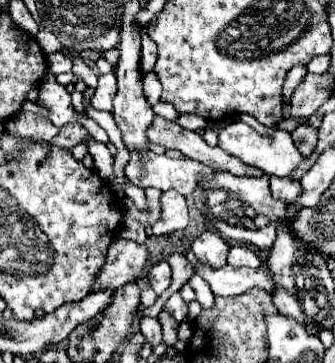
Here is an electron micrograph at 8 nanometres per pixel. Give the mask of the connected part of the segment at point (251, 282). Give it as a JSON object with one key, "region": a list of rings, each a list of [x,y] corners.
{"region":[[[188,252],[188,260],[194,264],[196,272],[210,284],[212,292],[216,296],[240,296],[252,288],[262,288],[272,294],[272,278],[268,278],[268,268],[236,268],[236,266],[222,266],[222,268],[212,268],[198,264],[196,256]]]}

